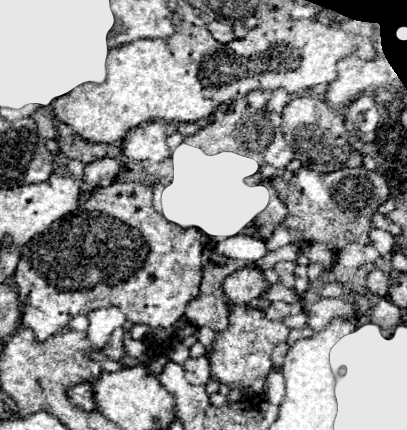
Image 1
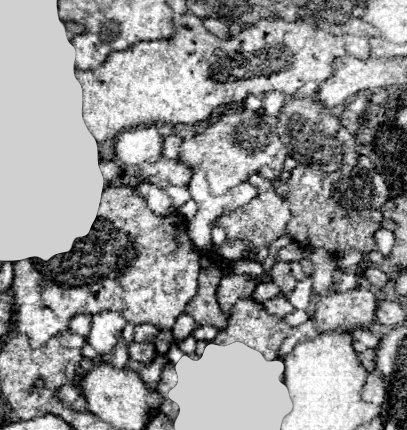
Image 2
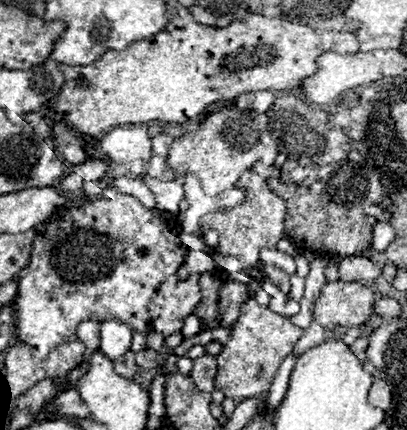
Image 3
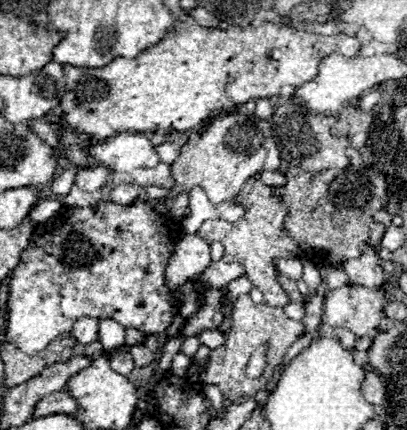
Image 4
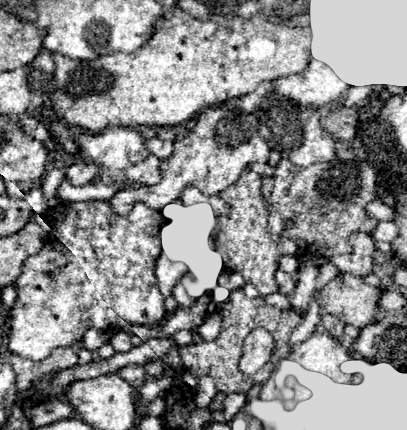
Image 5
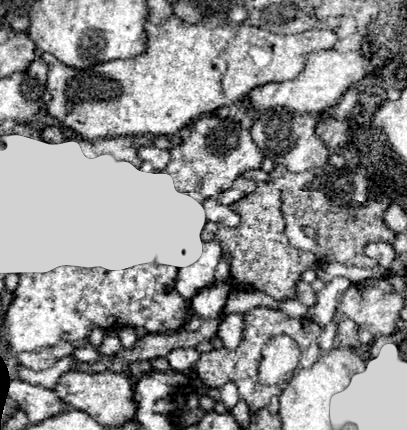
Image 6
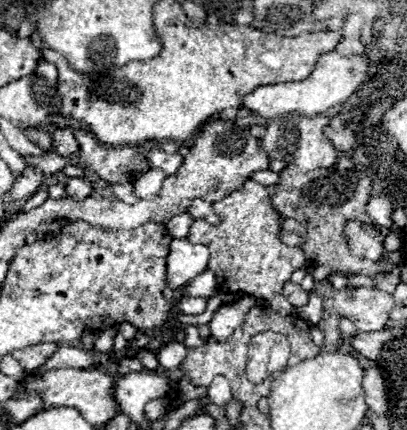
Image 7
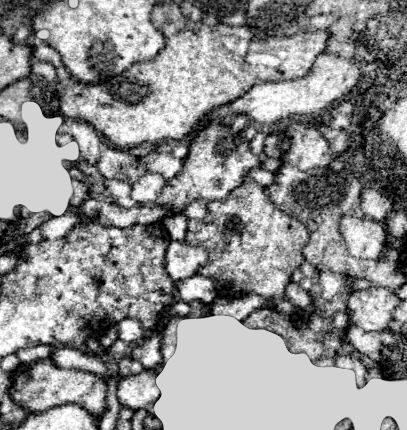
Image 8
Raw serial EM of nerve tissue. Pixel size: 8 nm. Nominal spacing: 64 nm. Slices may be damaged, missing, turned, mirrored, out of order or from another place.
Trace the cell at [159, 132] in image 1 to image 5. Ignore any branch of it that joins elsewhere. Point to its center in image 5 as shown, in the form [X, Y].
[120, 148]

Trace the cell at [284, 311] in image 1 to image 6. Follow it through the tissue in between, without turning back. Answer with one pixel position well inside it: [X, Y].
[261, 259]

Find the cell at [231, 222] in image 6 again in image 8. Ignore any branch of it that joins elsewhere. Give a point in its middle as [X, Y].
[198, 211]

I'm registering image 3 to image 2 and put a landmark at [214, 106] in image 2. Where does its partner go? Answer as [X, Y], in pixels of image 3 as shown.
[208, 101]

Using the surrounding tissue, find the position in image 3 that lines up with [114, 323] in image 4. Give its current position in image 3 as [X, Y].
[120, 328]

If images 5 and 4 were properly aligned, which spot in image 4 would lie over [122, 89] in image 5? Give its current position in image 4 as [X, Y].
[130, 97]

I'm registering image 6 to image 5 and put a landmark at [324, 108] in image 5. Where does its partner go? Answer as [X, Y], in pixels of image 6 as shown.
[320, 114]

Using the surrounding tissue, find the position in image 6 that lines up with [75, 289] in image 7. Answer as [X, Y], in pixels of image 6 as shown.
[87, 291]

